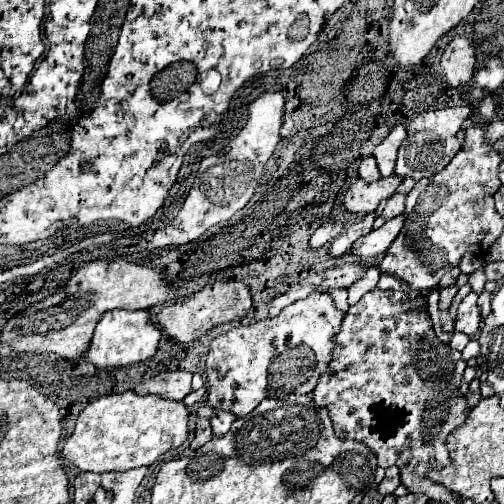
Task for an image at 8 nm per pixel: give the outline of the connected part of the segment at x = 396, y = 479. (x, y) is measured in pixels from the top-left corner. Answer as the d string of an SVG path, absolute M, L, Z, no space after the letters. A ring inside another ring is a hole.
M396 466L386 468L386 476L384 476L384 480L378 484L378 492L380 492L382 496L388 496L388 494L392 494L398 486L400 486L400 472L398 472L398 468L396 468Z

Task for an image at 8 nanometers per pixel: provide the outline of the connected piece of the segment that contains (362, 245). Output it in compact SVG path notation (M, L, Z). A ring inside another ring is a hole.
M404 214L388 220L382 228L372 230L370 234L358 238L356 244L352 246L352 254L366 256L366 258L368 256L376 256L376 258L384 256L384 252L390 248L392 240L396 240L396 236L400 234L402 226L404 226Z

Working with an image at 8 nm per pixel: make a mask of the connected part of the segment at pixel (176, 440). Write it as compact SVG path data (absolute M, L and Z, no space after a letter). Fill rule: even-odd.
M132 390L108 394L90 402L78 416L74 434L64 444L64 458L84 472L128 472L150 466L164 452L178 448L190 436L190 412L182 402L160 396L138 396Z

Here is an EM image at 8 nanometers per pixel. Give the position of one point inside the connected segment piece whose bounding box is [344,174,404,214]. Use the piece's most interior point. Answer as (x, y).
(362, 198)

